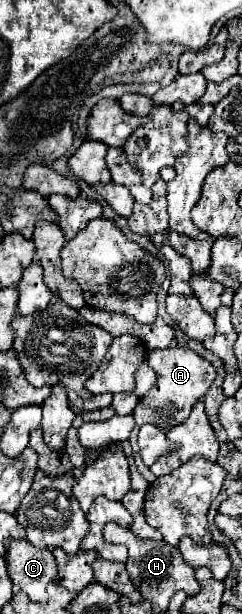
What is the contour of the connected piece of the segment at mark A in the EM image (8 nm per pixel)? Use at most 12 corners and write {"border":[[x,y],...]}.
{"border":[[190,348],[148,352],[156,384],[134,408],[129,437],[134,464],[142,464],[140,426],[172,428],[216,380],[216,368]]}

